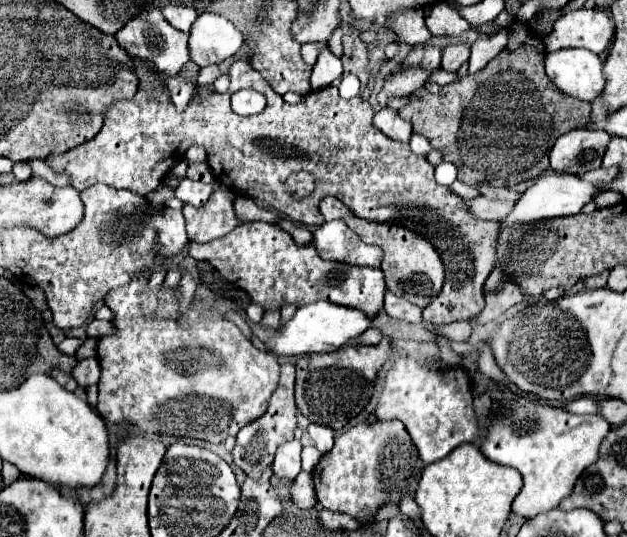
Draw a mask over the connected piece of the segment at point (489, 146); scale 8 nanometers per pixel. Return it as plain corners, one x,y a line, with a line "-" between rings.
513,19
513,23
507,27
507,31
509,31
509,41
507,41
505,49
503,49
495,59
491,59
491,61
487,63
485,69
481,69
481,71
475,73
475,75
459,77
457,81
445,85
445,87
441,89
441,93
437,93
437,95
433,95
433,93
429,93
427,89
421,87
421,89
413,91
413,93
409,95
409,97
411,97
409,103
407,103
405,107
399,109
399,115
401,115
403,119
411,121
413,133
425,135
425,137
429,139
429,143
433,145
433,149
439,149
439,151
443,153
443,161
449,161
449,163
457,165
457,169
459,169
459,177
457,177
457,179
463,181
463,183
467,183
467,185
475,185
477,181
487,181
487,183
491,183
491,185
495,185
495,187
511,187
511,185
517,185
517,183
525,181
525,179
543,175
543,173
547,171
547,165
549,165
549,151
551,151
551,147
555,145
557,137
561,137
563,133
567,133
567,131
571,131
571,129
583,127
585,121
589,119
589,113
591,113
591,103
581,101
581,99
575,99
575,97
571,97
571,95
565,95
563,91
557,91
557,87
553,87
553,83
549,81
549,77
547,77
547,73
545,73
545,43
543,43
543,39
541,39
533,29
529,29
529,27
527,27
523,21
519,21
519,19

